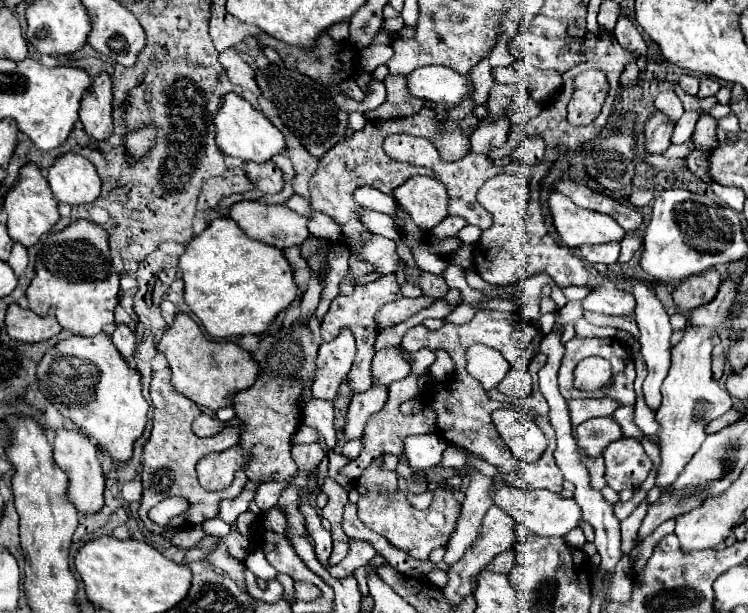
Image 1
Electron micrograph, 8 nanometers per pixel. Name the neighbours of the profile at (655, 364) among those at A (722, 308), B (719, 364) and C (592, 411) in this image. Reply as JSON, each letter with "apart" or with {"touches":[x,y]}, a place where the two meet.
{"A":{"touches":[664,379]},"B":"apart","C":"apart"}

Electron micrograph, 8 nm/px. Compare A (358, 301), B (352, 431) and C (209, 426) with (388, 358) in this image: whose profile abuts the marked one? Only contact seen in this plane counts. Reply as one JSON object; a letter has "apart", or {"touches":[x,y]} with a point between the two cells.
{"A":{"touches":[370,369]},"B":{"touches":[380,385]},"C":"apart"}

